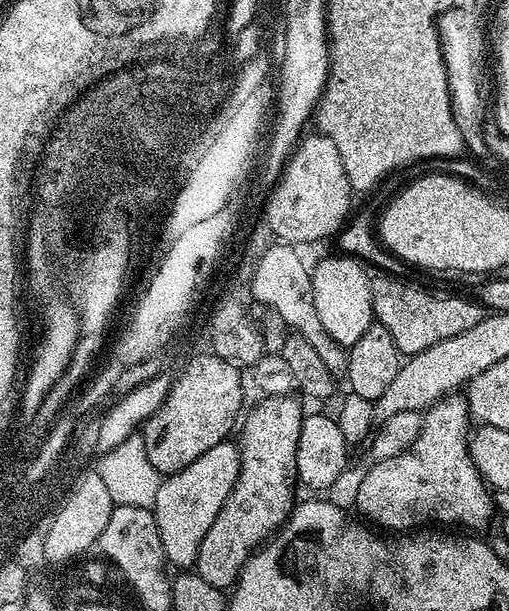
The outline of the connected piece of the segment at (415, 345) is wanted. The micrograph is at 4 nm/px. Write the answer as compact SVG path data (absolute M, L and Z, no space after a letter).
M435 292L431 298L418 300L400 300L400 308L376 308L374 317L377 325L388 328L392 340L396 340L399 355L409 356L424 352L424 348L432 348L432 344L440 344L440 340L448 340L448 336L460 336L460 332L480 324L488 310L481 302L466 298L449 298L446 294Z

